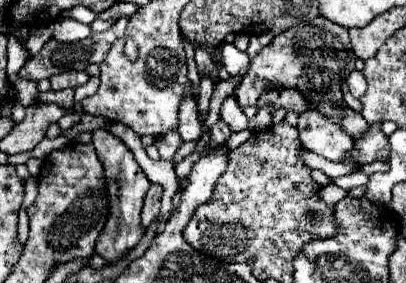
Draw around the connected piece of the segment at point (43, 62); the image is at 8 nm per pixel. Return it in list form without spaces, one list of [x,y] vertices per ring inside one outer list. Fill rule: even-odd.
[[[121,16],[109,30],[105,32],[93,32],[93,36],[85,38],[85,40],[79,40],[79,42],[73,42],[73,44],[61,44],[57,40],[49,40],[43,50],[37,54],[37,56],[31,56],[25,66],[19,70],[19,78],[25,78],[25,80],[43,80],[43,78],[51,78],[53,74],[57,72],[65,72],[65,70],[85,70],[87,64],[101,64],[101,60],[105,60],[111,44],[125,36],[125,28],[127,28],[127,22],[129,18],[127,16]]]

